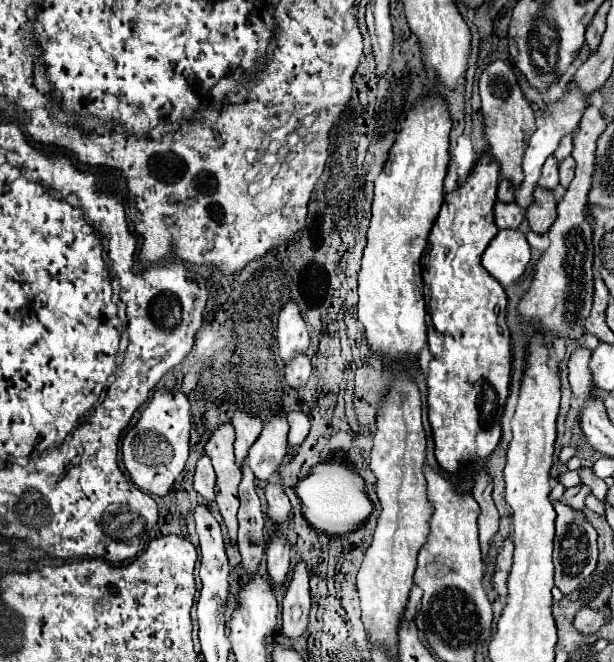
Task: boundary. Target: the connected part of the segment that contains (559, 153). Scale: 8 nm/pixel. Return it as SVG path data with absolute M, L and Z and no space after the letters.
M565 135L563 139L561 139L561 143L559 143L559 147L557 147L557 151L555 151L555 157L559 157L557 161L563 161L565 159L565 155L569 155L571 153L571 149L573 149L573 135Z

